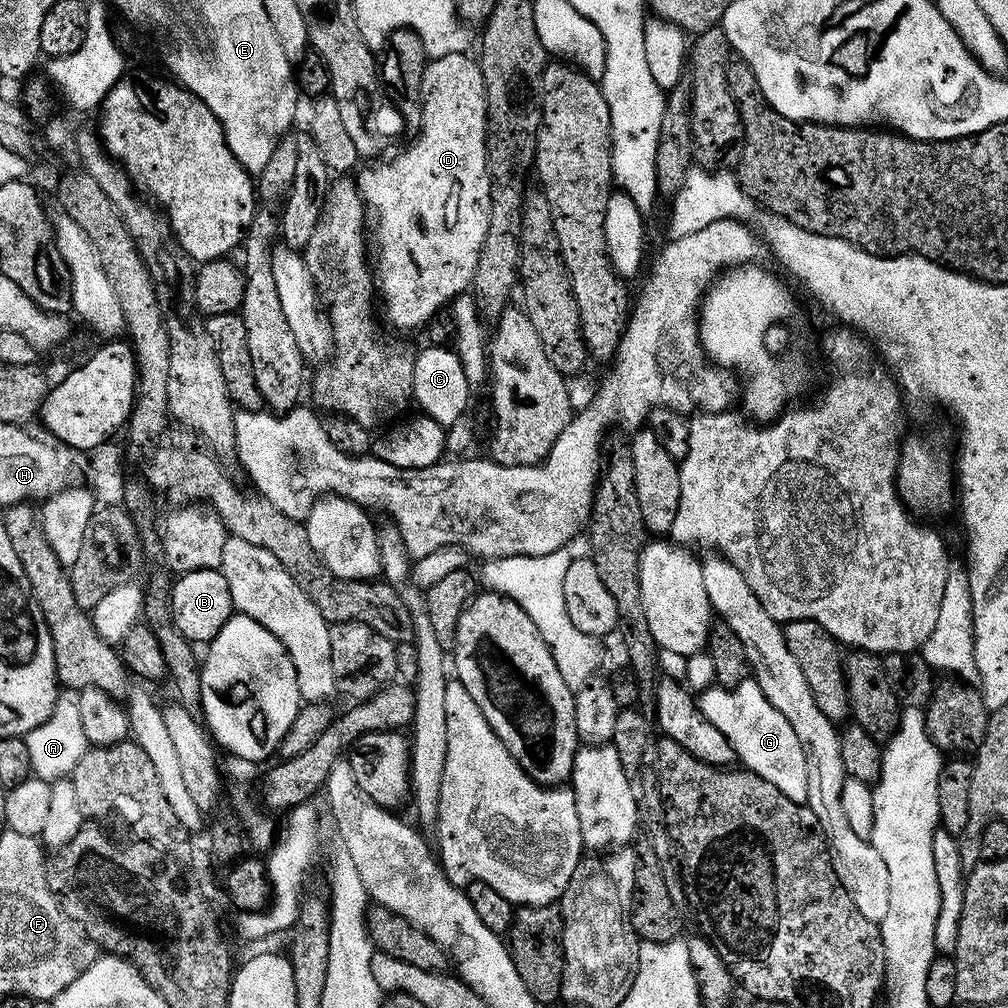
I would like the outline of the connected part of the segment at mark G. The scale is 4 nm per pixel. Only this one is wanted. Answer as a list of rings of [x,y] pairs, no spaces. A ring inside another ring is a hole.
[[[755,679],[743,680],[737,688],[713,686],[703,689],[698,703],[704,717],[722,730],[747,771],[766,778],[766,782],[774,782],[774,786],[794,802],[802,804],[808,800],[808,757],[798,742],[798,734],[794,734],[790,722],[770,706]]]

